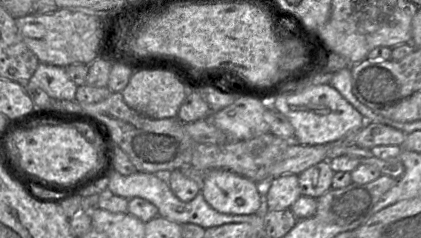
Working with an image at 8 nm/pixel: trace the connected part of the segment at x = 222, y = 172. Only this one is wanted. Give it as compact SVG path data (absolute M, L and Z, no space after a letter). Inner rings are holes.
M225 169L207 171L200 192L213 209L224 214L254 214L264 207L256 182Z

